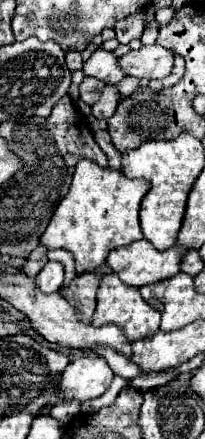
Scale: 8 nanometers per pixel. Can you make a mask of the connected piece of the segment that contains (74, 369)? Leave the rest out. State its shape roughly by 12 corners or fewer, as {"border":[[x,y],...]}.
{"border":[[102,355],[66,367],[60,391],[68,401],[104,395],[114,373]]}

